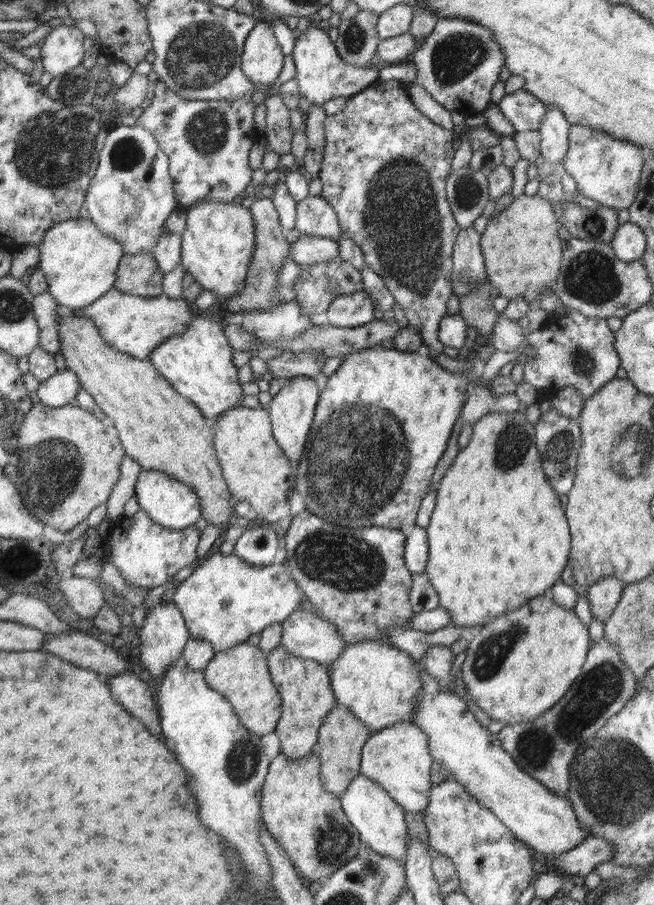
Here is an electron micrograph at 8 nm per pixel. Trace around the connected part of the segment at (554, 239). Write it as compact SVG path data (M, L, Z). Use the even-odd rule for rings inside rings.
M523 193L496 218L491 218L481 234L481 251L484 257L485 269L489 283L498 288L506 298L524 297L530 305L536 307L538 294L544 288L552 291L561 267L562 242L558 234L559 220L555 208L539 195L528 196Z

